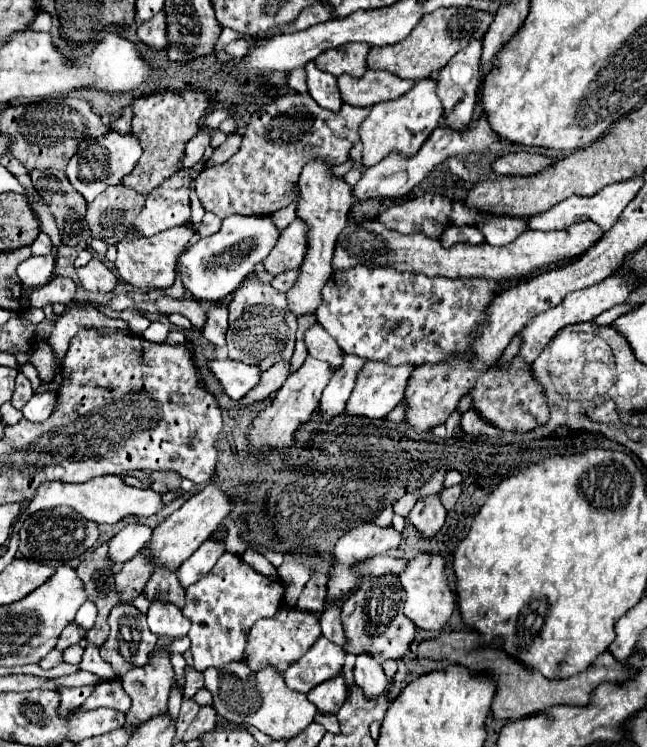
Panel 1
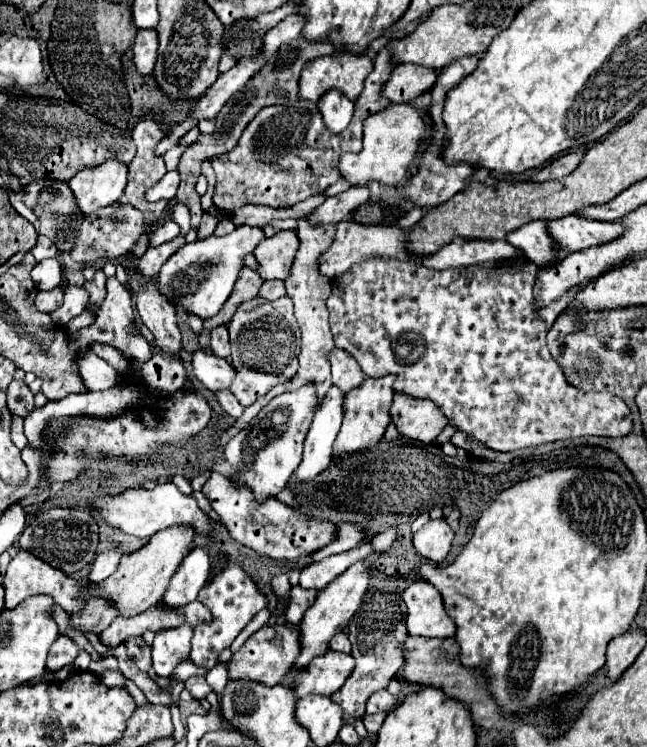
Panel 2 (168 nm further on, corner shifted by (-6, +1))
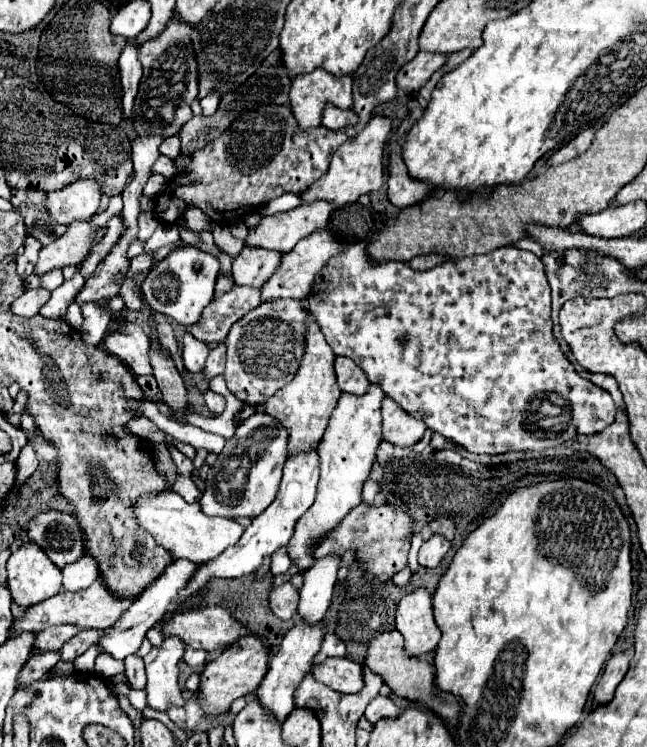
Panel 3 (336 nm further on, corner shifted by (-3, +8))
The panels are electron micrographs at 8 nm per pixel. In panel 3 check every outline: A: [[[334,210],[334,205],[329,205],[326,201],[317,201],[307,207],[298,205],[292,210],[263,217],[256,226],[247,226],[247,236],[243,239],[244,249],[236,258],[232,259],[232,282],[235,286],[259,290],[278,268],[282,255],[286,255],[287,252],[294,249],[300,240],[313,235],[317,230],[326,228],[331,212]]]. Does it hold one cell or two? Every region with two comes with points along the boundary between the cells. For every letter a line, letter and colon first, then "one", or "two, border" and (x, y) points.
A: two, border (244, 247), (262, 247), (266, 250), (275, 250), (283, 254)

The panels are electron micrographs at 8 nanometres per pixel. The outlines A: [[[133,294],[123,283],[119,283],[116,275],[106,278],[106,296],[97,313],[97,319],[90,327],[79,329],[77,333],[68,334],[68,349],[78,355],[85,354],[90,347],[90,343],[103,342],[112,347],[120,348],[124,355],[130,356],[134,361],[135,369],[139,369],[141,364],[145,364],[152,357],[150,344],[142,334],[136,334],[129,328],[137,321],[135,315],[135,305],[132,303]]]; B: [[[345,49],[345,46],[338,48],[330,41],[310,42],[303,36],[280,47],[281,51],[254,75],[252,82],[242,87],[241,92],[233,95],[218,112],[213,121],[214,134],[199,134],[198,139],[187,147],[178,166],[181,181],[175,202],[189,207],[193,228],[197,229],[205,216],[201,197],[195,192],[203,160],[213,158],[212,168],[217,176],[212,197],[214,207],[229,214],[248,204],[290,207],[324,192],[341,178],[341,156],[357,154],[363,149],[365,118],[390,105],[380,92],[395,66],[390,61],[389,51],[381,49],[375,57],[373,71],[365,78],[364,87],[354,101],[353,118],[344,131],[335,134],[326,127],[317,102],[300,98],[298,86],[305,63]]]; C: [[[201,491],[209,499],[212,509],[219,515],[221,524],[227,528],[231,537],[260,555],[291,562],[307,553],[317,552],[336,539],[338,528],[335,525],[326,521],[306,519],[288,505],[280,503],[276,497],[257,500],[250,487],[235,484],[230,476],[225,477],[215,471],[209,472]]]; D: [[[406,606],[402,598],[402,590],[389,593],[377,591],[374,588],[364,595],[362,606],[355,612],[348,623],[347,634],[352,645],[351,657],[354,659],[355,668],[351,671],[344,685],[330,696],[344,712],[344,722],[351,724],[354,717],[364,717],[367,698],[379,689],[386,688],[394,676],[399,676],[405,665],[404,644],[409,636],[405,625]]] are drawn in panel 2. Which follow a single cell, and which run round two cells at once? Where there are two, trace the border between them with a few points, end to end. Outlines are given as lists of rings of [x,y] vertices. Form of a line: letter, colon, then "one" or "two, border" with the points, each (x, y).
A: one
B: two, border (299, 99), (292, 102), (265, 106), (244, 127), (232, 148), (213, 158)
C: one
D: one

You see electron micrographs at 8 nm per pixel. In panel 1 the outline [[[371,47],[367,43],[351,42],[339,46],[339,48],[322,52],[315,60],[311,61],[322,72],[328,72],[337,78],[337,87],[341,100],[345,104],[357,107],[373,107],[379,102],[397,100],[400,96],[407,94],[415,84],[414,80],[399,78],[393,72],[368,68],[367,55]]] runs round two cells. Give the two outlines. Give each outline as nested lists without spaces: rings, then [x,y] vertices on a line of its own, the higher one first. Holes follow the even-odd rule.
[[[351,42],[322,52],[311,62],[335,78],[345,74],[359,79],[368,70],[367,55],[371,47],[367,43]]]
[[[368,68],[359,79],[342,74],[337,77],[341,100],[357,107],[373,107],[379,102],[397,100],[413,88],[414,80],[399,78],[387,70]]]

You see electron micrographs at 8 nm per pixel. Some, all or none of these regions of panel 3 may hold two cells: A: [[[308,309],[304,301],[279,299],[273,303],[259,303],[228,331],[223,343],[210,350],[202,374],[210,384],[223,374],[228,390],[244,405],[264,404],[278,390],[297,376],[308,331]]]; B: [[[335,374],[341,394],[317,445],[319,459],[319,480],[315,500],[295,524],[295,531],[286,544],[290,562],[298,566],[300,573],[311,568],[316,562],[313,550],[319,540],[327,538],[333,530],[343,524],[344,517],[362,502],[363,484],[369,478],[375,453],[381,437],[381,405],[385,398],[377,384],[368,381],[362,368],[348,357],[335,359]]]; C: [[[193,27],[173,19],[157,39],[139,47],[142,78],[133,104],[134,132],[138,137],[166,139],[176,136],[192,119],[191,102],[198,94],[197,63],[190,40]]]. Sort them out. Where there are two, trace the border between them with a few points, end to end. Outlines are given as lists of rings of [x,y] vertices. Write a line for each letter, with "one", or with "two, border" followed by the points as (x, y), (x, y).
A: two, border (223, 342), (225, 346), (223, 373)
B: two, border (370, 383), (362, 395), (355, 395), (346, 391), (343, 393)
C: one

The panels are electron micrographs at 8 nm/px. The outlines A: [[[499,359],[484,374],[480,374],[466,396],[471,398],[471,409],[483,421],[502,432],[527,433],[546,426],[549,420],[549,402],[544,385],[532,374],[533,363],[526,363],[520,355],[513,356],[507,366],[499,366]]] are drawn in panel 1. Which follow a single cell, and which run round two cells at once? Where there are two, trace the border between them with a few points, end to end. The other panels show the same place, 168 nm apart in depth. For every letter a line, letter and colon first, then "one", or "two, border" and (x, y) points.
A: one

